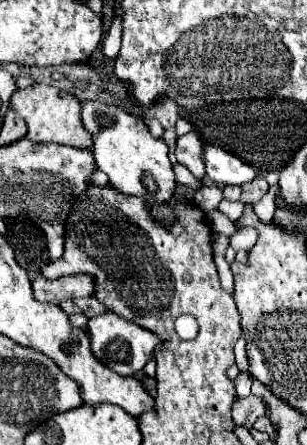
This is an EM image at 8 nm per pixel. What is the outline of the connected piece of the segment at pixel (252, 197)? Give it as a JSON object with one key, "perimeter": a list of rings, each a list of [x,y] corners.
{"perimeter":[[[257,178],[249,184],[243,184],[243,196],[241,196],[241,202],[245,204],[251,204],[251,202],[257,202],[259,198],[263,198],[269,190],[269,184],[265,182],[265,178]]]}

